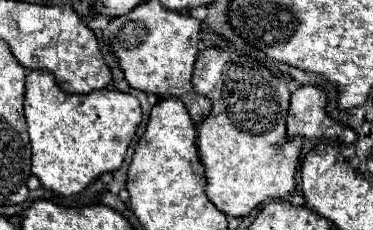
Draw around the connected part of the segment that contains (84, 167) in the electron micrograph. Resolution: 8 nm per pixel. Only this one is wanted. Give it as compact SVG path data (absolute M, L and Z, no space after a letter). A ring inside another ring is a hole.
M30 70L26 76L24 114L32 144L32 174L46 190L62 196L82 192L100 174L114 172L142 122L138 98L120 90L66 94L48 70Z

